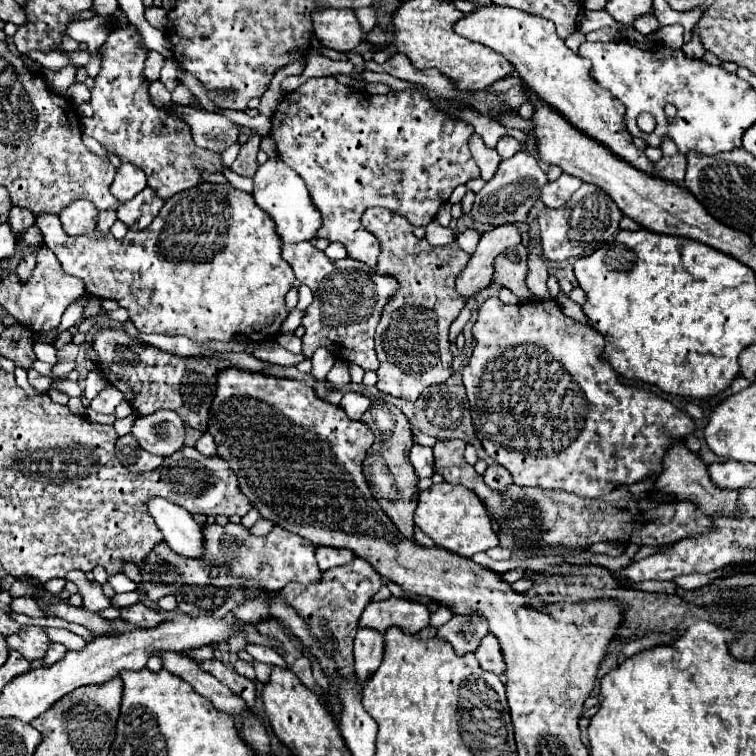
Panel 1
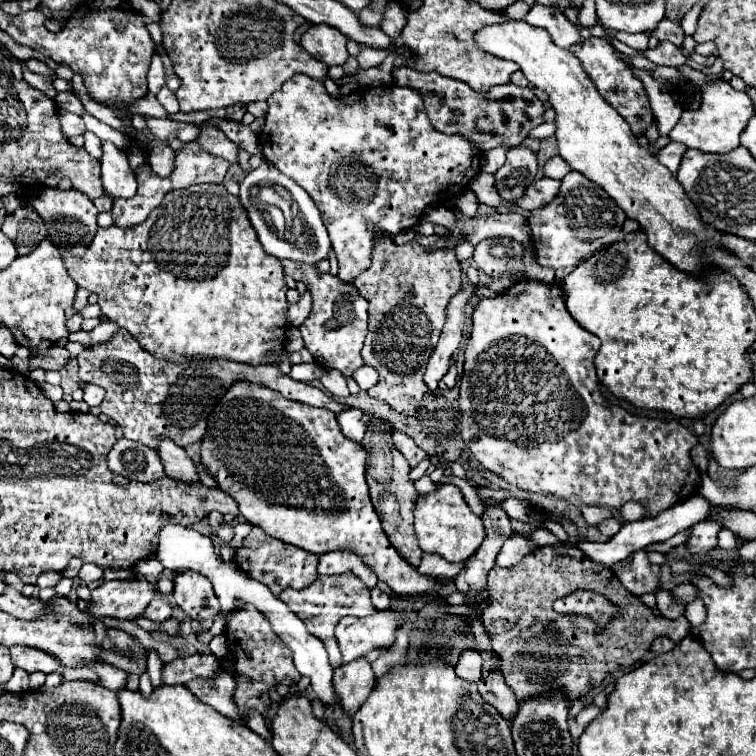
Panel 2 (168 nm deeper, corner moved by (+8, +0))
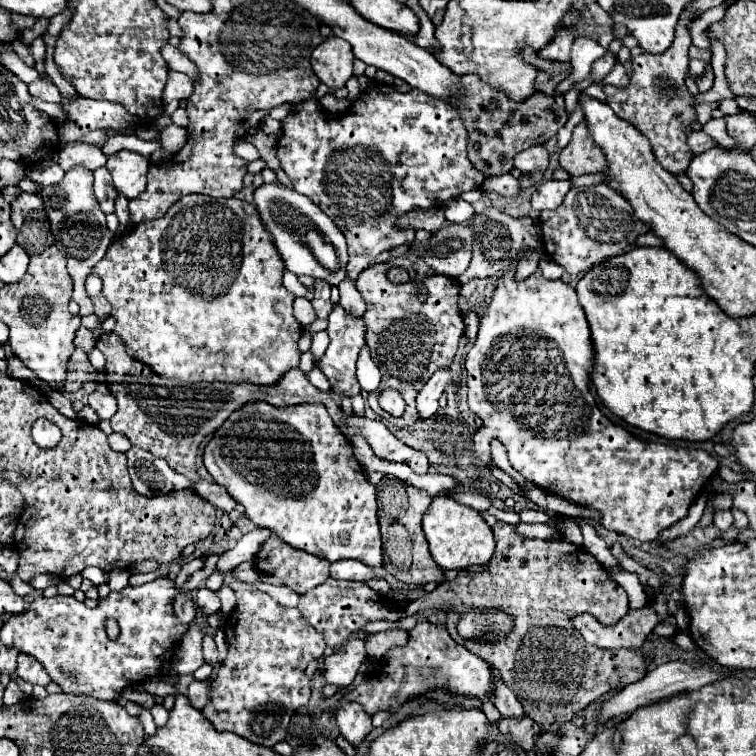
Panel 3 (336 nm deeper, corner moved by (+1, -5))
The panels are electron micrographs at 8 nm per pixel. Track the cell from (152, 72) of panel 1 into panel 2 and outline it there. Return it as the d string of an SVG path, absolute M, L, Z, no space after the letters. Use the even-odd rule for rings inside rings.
M155 53L153 57L153 63L149 67L149 73L147 73L147 81L149 81L149 91L153 95L157 95L163 87L165 87L165 65L161 61L161 57Z

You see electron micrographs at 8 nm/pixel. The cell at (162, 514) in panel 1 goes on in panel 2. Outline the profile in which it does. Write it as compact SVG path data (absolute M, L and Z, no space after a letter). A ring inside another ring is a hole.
M163 517L163 523L165 523L165 527L159 533L159 549L157 549L157 559L163 563L163 567L171 569L171 571L191 569L191 571L197 571L197 573L205 575L213 583L215 593L217 593L217 597L221 601L221 611L225 615L231 613L231 609L235 609L235 605L239 601L255 605L271 621L275 633L291 647L297 671L301 675L307 675L311 679L311 687L313 687L315 695L333 709L337 727L343 729L343 731L351 731L351 717L347 717L347 713L337 703L337 695L335 695L335 689L333 689L333 683L331 683L333 669L329 665L327 651L325 651L323 643L319 639L315 639L313 635L309 635L307 629L305 629L305 625L303 625L303 621L299 617L295 617L289 611L289 607L283 601L279 601L263 583L259 583L259 581L247 577L247 575L243 575L243 571L227 567L227 563L223 559L215 557L215 547L211 545L209 537L205 537L205 535L201 535L201 533L189 529L189 527L181 527L181 525L173 523L169 517Z

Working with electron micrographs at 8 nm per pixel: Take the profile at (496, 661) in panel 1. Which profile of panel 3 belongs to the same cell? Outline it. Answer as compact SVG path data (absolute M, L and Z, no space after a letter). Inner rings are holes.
M502 716L498 722L498 728L502 730L502 734L510 736L524 750L534 750L534 728L532 728L532 724L534 722L530 716L522 716L522 718Z

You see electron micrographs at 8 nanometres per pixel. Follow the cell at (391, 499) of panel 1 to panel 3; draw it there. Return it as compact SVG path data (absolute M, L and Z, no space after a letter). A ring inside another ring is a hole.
M384 476L376 484L378 494L378 522L384 542L384 568L388 574L402 582L426 584L426 582L444 582L442 568L430 558L426 538L422 534L422 516L428 510L432 496L424 490L414 488L408 482L398 478Z

